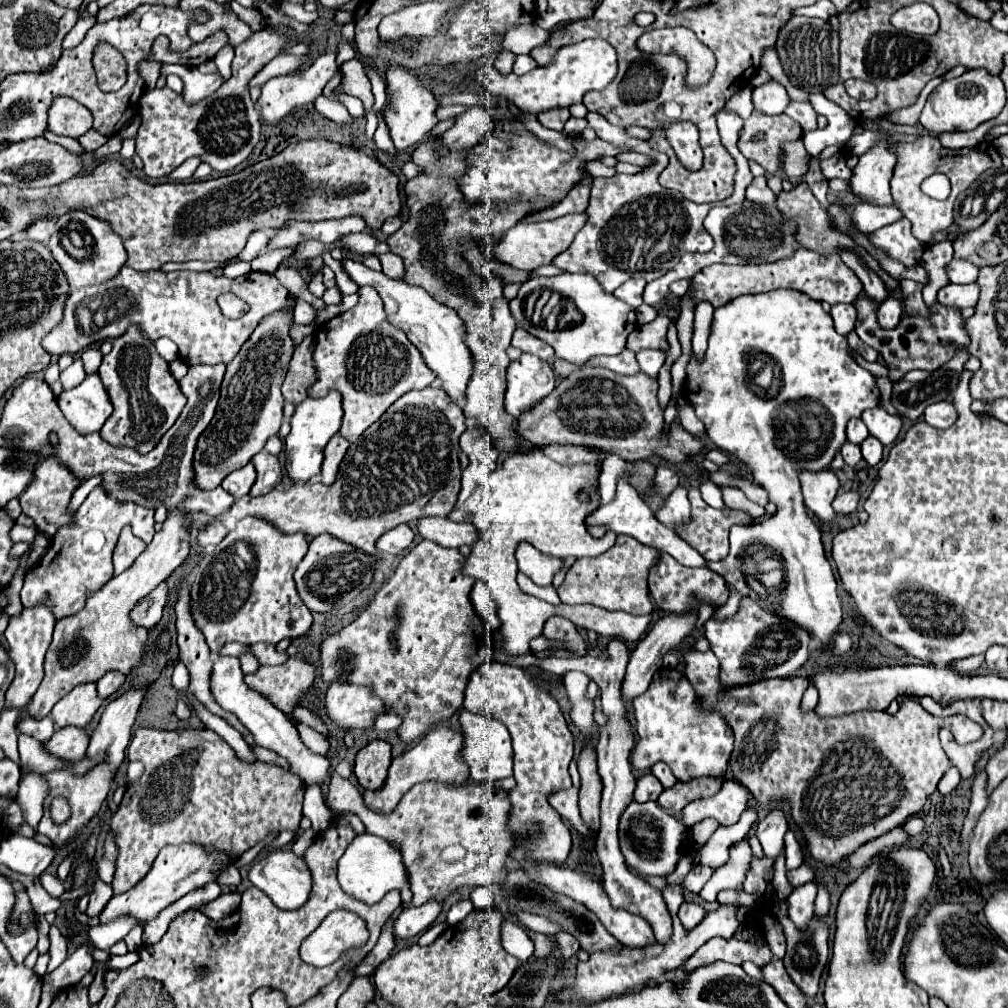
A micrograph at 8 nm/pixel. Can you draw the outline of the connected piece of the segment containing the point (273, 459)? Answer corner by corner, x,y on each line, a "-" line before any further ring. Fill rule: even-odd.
259,452
251,460
257,468
257,480
249,490
249,496
263,496
273,490
275,484
281,482
281,464
277,456
271,456
269,452

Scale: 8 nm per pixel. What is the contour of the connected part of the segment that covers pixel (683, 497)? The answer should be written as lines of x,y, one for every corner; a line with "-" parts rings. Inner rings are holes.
677,486
667,498
665,504
655,512
657,520
669,528
677,528
685,522
689,522
689,500
687,500
687,490
683,486

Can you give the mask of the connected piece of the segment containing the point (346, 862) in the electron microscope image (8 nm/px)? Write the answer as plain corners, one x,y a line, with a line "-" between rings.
359,834
353,844
345,850
345,854
339,860
339,884
341,888
351,894
353,898
373,904
379,902
389,890
399,890
402,904
390,916
387,922
395,917
398,917
402,912
404,903
409,903
413,897
409,890
409,876
407,876
407,868
403,864
401,852
397,852
387,840
377,838
373,834

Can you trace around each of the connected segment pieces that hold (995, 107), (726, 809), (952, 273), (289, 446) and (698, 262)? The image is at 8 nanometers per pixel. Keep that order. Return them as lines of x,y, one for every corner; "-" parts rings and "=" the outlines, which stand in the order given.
983,68
969,70
959,78
945,80
939,84
927,98
927,104
921,112
919,122
923,124
925,130
933,134
943,134
943,132
969,132
975,130
979,124
993,120
999,116
999,112
1005,106
1005,86
999,76
989,74
=
729,778
715,796
687,804
681,812
681,824
685,828
693,828
705,818
715,818
721,826
737,824
741,814
747,810
747,802
749,790
741,786
737,780
=
951,260
947,266
947,274
953,284
971,284
979,278
979,266
973,266
967,260
=
329,390
323,398
305,398
301,404
297,404
295,414
291,418
291,432
285,438
285,468
291,480
295,482
309,482
315,474
321,472
323,462
323,450
327,442
339,432
343,418
343,404
341,404
341,392
=
745,200
743,204
737,204
737,206
733,204
733,206
711,208
711,212
705,218
705,230
715,240
713,250
707,254
683,256
681,262
673,270
669,270
661,278
649,282
645,286
645,292
643,292
645,304
655,306
655,304
663,302
665,296
668,296
670,292
669,284
671,282
681,280
681,278
689,280
691,276
695,276
705,266
711,266
717,262
721,262
721,264
769,264
769,262
777,262
777,260
793,256
795,250
799,248
799,242
795,240
797,224
793,220
785,218
777,206
759,206
759,204
753,204
749,200

